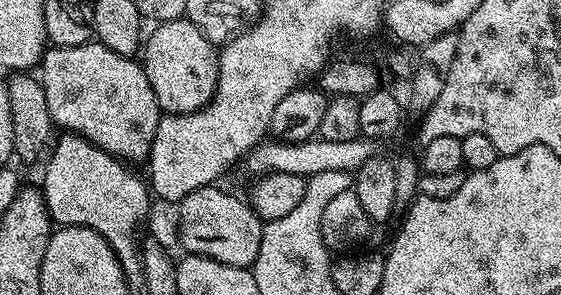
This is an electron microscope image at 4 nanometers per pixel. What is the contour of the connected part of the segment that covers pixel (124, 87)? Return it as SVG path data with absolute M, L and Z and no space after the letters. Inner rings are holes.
M89 43L78 47L48 47L38 66L53 126L84 137L125 163L143 162L154 143L162 110L139 60L118 55L110 47Z

